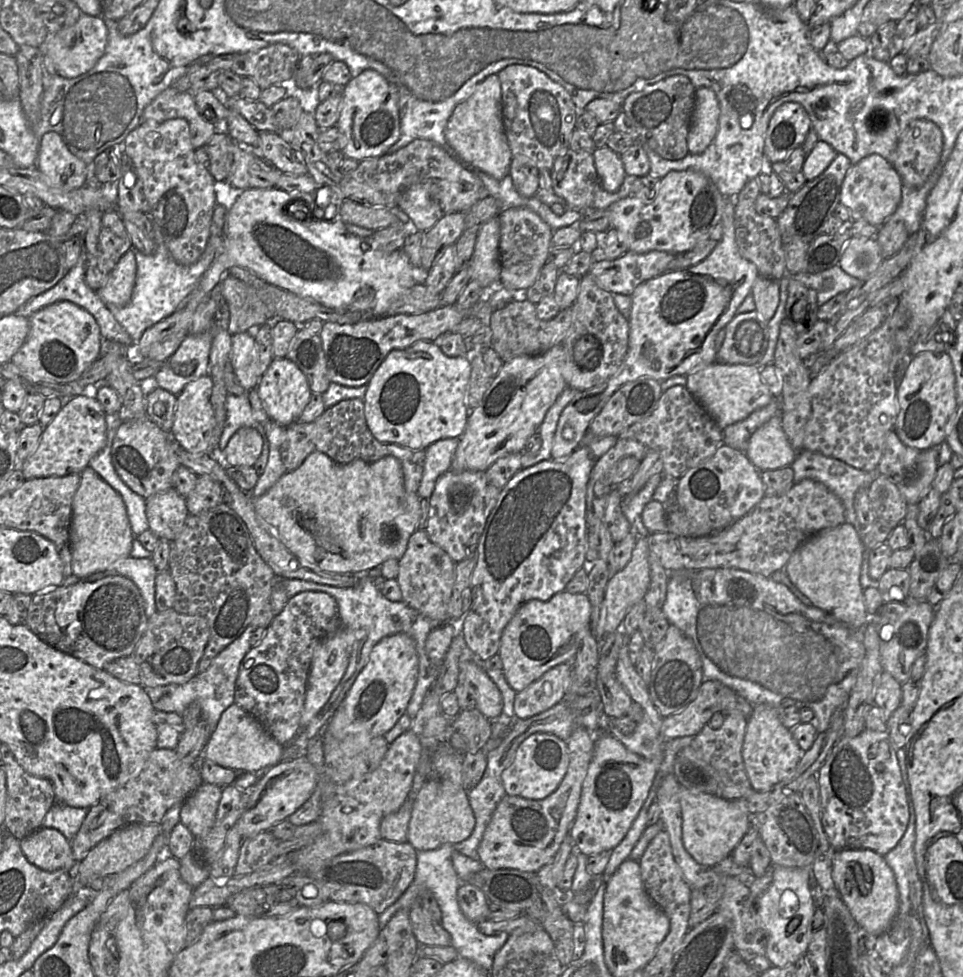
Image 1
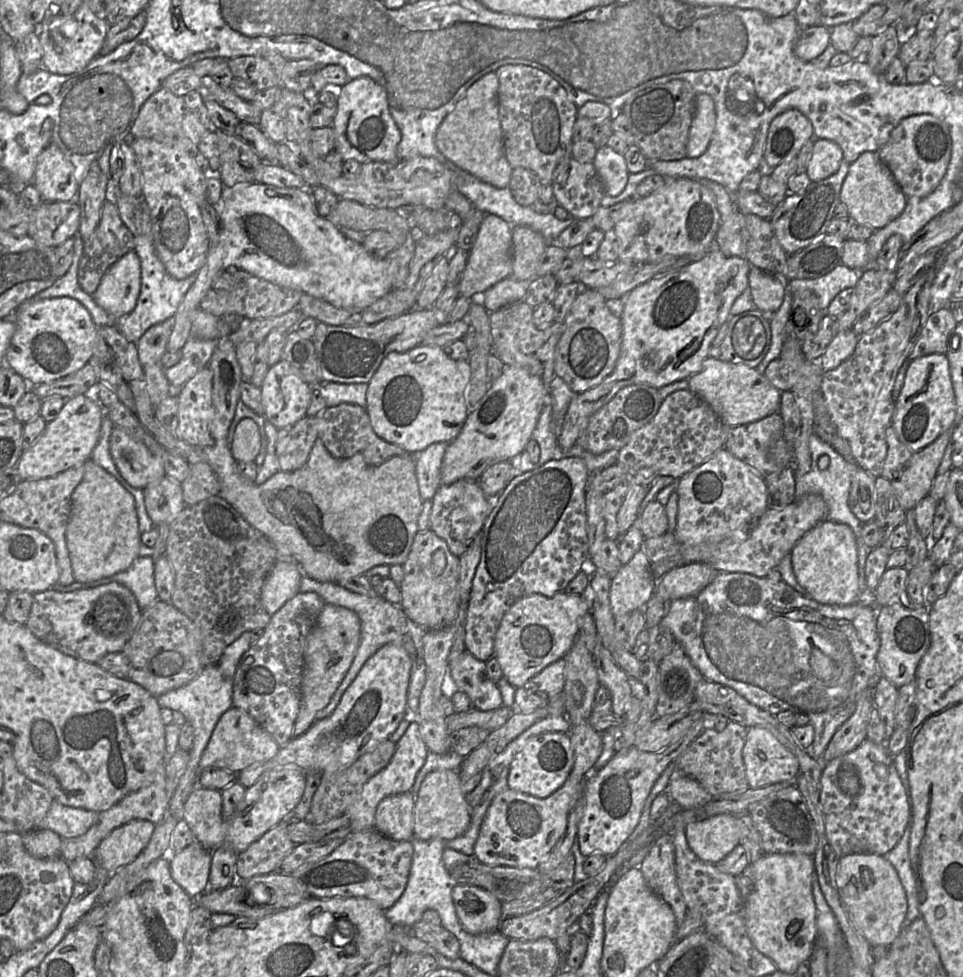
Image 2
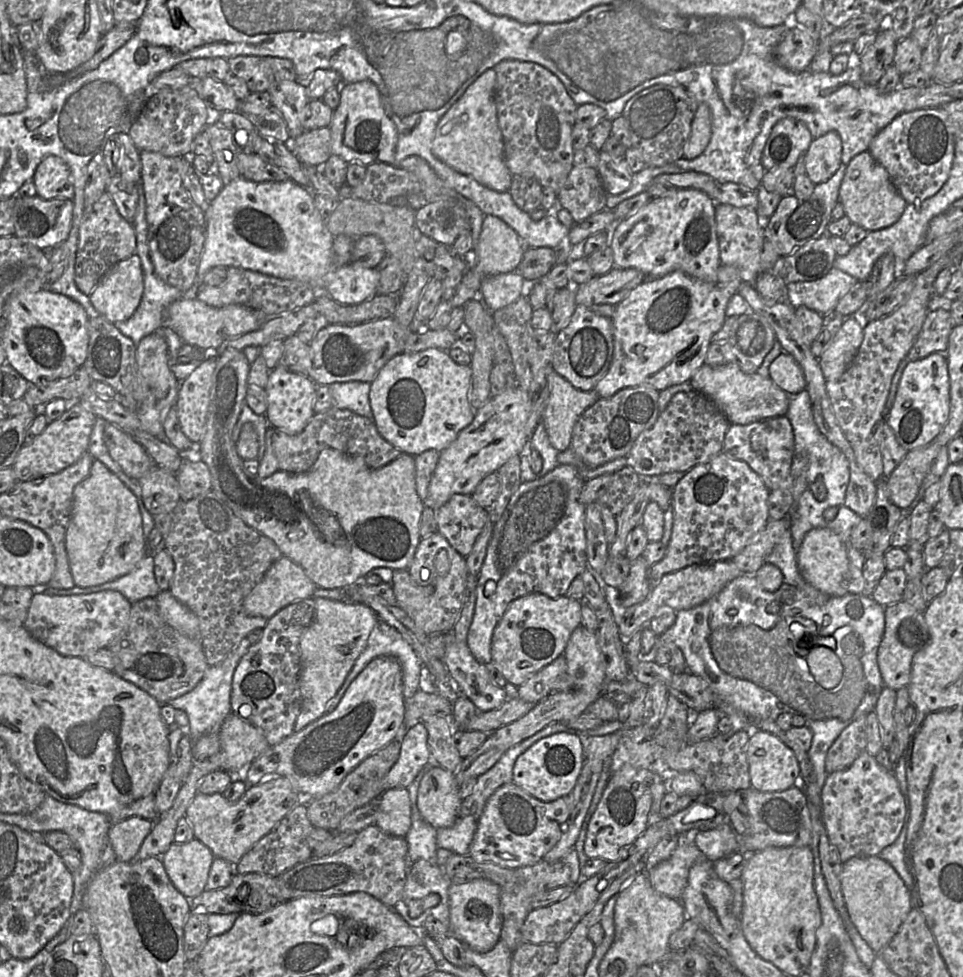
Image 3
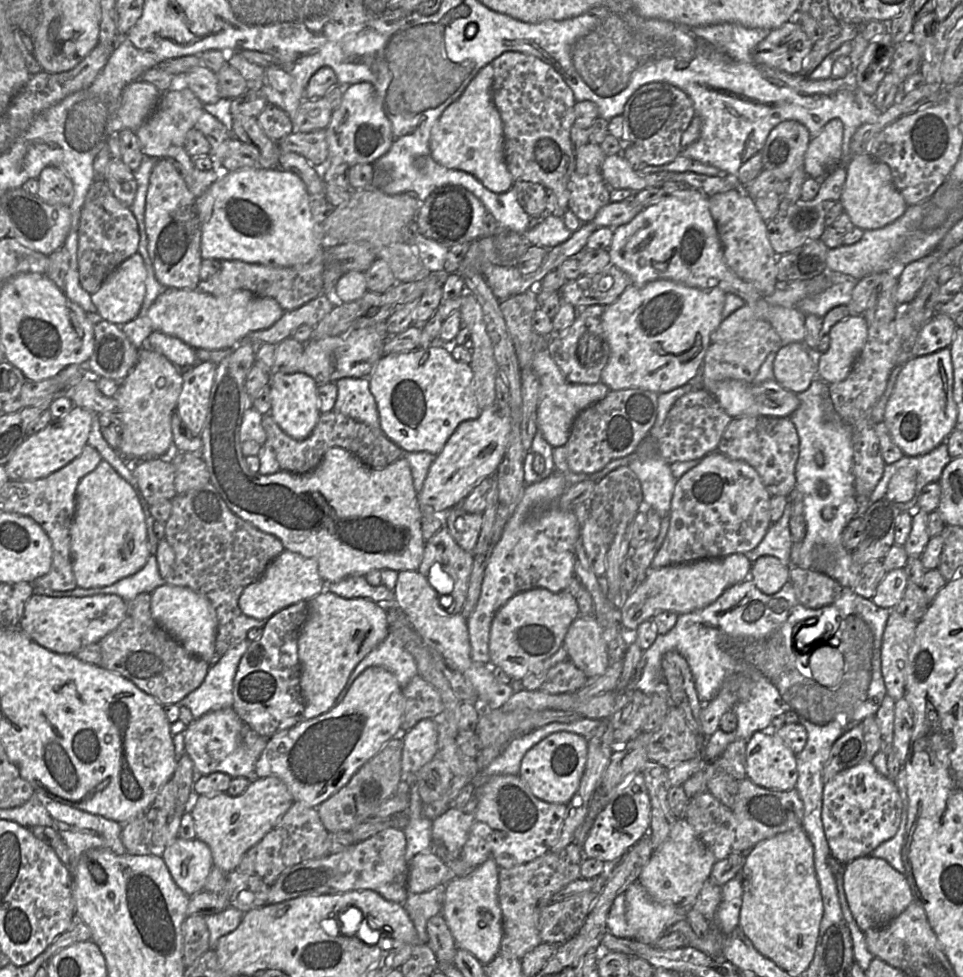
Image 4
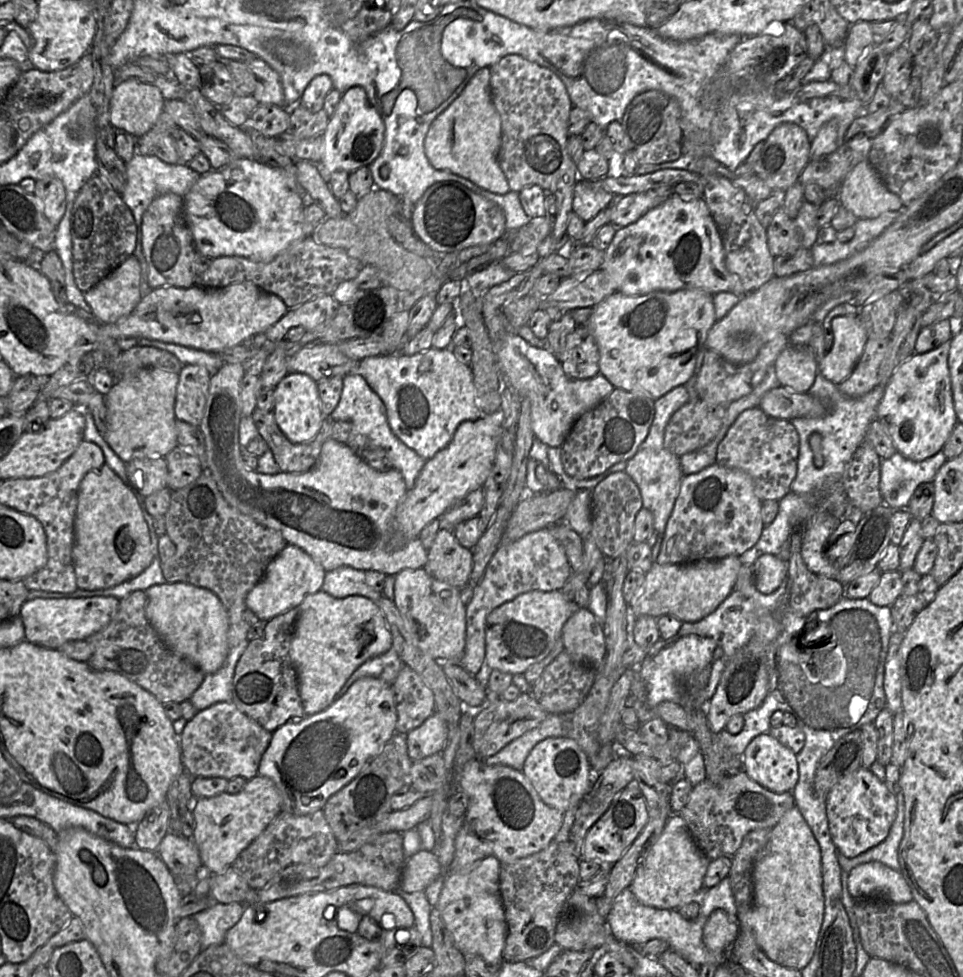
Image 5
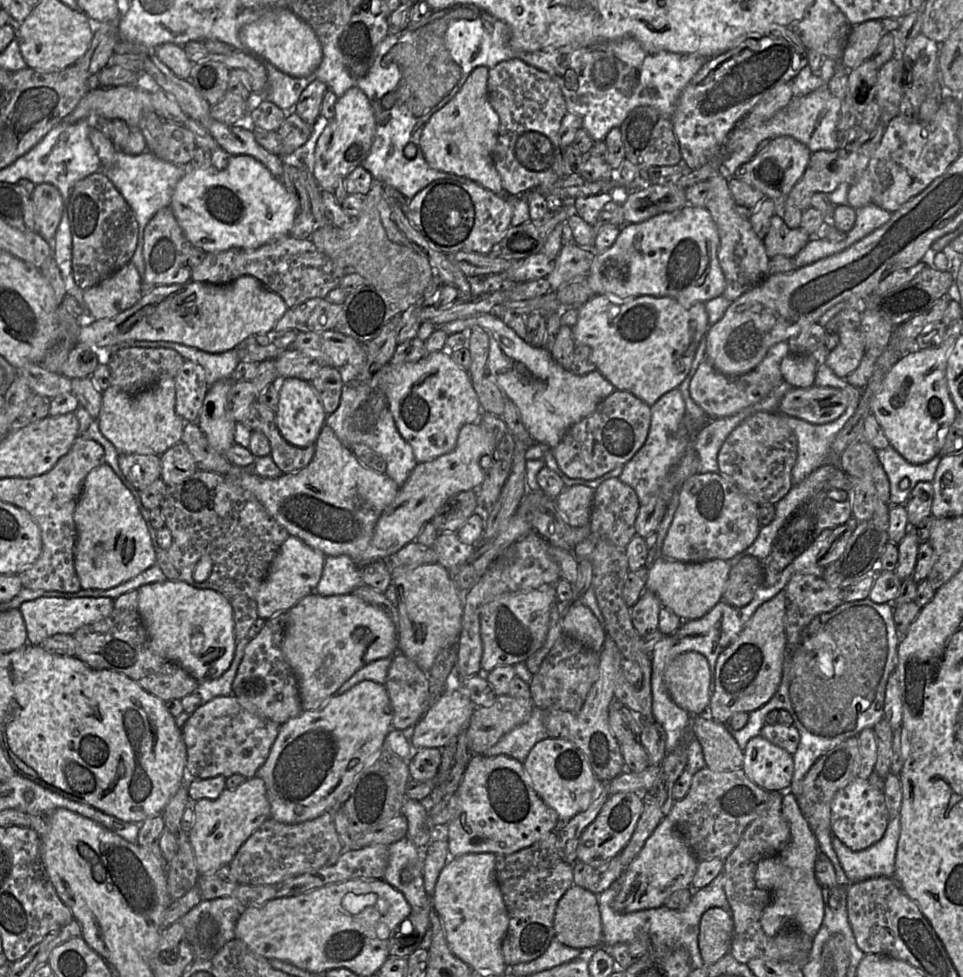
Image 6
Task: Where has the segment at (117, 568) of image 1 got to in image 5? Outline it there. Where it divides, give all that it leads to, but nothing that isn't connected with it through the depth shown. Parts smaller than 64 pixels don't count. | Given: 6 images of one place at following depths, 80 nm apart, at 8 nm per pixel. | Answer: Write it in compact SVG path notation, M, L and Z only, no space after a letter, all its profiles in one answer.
M155 557L152 563L139 575L122 582L112 588L103 590L87 591L77 589L72 593L57 593L57 592L45 592L41 590L29 591L27 595L27 601L35 598L83 598L83 597L115 597L119 600L128 596L134 591L143 590L145 591L151 586L164 584L166 580L164 578L161 561L158 557Z

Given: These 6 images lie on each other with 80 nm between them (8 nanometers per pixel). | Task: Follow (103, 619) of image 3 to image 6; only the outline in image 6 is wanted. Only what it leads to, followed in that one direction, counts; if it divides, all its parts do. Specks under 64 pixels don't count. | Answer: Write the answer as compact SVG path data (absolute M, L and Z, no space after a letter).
M109 597L46 598L24 602L19 611L24 619L27 639L31 645L40 645L55 634L73 635L80 627L102 620L113 611L114 600Z

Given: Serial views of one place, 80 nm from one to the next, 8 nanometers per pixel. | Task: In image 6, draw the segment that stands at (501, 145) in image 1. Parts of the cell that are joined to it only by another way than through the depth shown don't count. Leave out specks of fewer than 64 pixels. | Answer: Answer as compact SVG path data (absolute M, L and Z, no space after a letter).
M476 67L461 89L425 123L420 147L428 165L435 170L466 177L495 194L504 193L492 153L497 143L500 119L488 97L489 68Z

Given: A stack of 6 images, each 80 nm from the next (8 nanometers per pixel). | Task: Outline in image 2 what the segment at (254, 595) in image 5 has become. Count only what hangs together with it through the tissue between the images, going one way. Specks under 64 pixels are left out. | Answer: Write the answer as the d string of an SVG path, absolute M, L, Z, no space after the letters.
M278 560L261 588L261 603L269 615L274 615L299 592L303 572L297 563Z

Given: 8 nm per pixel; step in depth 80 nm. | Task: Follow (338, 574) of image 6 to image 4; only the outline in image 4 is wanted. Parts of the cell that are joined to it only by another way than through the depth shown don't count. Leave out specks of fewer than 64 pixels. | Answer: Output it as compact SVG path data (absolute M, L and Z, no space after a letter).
M361 575L350 576L336 583L326 584L326 589L345 599L365 598L376 603L395 599L393 590L388 589L385 585L372 586L368 584L365 576Z

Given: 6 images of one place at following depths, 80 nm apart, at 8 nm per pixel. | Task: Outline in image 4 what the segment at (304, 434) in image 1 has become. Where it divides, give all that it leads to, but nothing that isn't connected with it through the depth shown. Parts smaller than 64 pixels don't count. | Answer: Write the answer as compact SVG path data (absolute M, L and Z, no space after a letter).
M336 411L321 413L311 434L303 440L296 440L287 435L270 414L263 415L262 426L266 432L266 440L274 449L280 470L295 474L304 474L315 469L321 463L326 451L332 447L340 447L351 452L374 469L387 467L403 454L403 450L391 441L381 429L370 427Z

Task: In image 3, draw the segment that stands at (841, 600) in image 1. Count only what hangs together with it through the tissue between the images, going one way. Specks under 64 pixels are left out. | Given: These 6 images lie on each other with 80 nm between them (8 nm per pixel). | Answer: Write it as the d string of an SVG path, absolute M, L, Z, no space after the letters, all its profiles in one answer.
M814 528L804 537L796 553L797 565L805 582L830 597L844 596L848 592L849 562L845 544L828 528Z

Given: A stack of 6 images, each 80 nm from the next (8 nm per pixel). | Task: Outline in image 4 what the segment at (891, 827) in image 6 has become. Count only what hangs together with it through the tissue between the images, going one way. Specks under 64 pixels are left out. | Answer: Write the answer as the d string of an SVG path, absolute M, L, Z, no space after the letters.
M904 767L899 772L896 786L902 800L902 814L899 828L892 838L880 844L870 854L870 856L875 856L880 859L884 859L895 870L905 875L906 868L903 861L903 846L906 841L907 796L906 796L906 771L904 770Z

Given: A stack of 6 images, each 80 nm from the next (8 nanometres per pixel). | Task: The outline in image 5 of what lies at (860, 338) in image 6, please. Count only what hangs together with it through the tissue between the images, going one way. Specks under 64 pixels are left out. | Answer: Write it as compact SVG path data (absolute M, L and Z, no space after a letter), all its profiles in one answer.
M836 317L832 321L832 349L818 361L818 372L839 385L853 372L868 340L867 331L858 317Z

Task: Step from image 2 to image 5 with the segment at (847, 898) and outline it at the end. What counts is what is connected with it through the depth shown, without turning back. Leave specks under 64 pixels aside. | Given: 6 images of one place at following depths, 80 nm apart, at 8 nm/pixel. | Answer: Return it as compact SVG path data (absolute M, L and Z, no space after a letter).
M867 862L854 867L848 874L848 890L855 900L880 897L896 904L913 900L902 873L881 862Z

